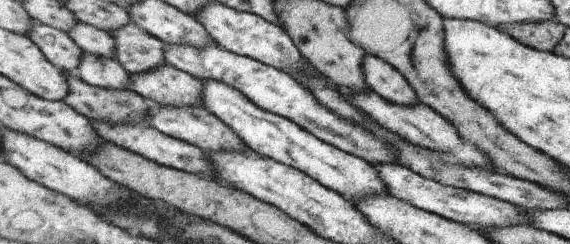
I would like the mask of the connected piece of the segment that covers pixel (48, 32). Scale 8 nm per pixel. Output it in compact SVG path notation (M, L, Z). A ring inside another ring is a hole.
M34 19L33 28L28 37L45 53L49 61L62 71L77 72L81 64L81 56L85 51L68 32L57 30Z

